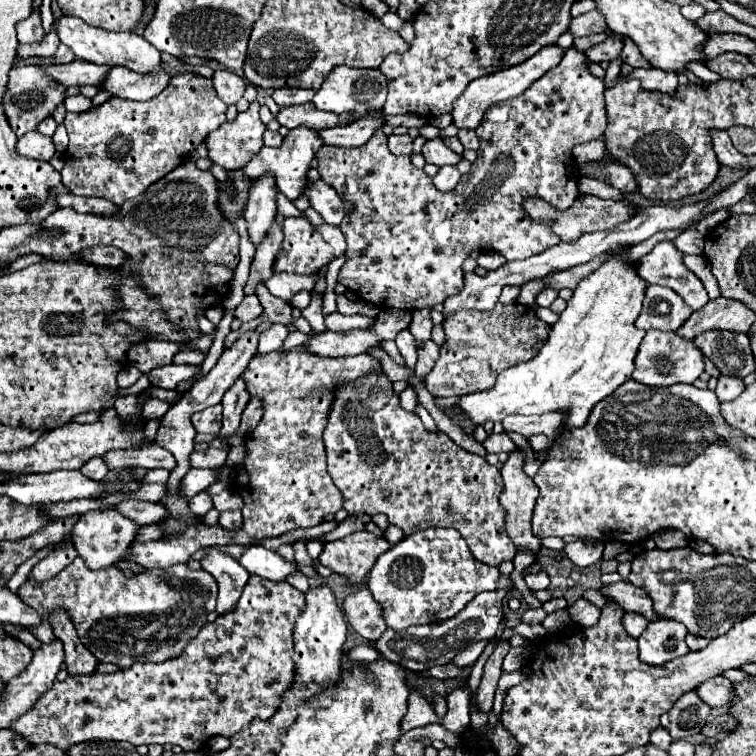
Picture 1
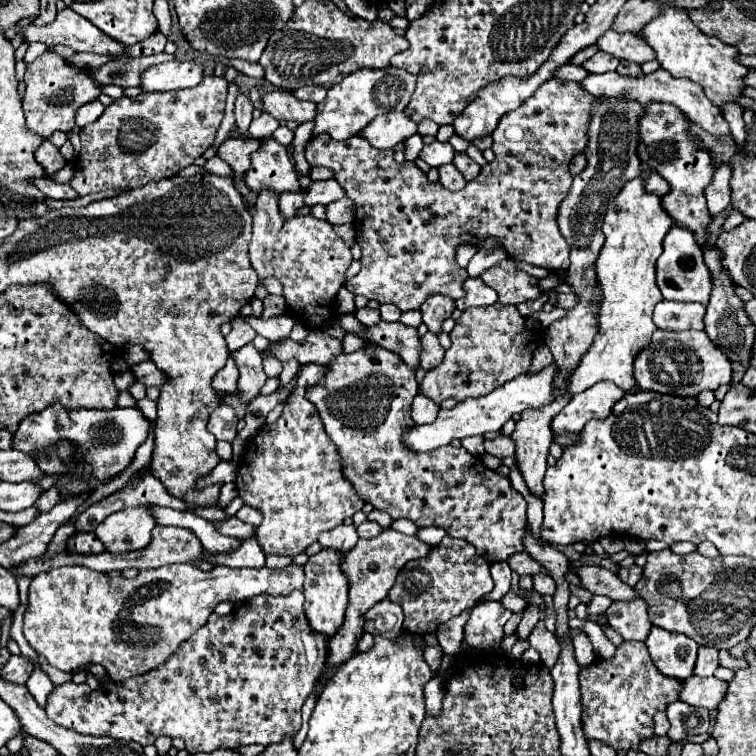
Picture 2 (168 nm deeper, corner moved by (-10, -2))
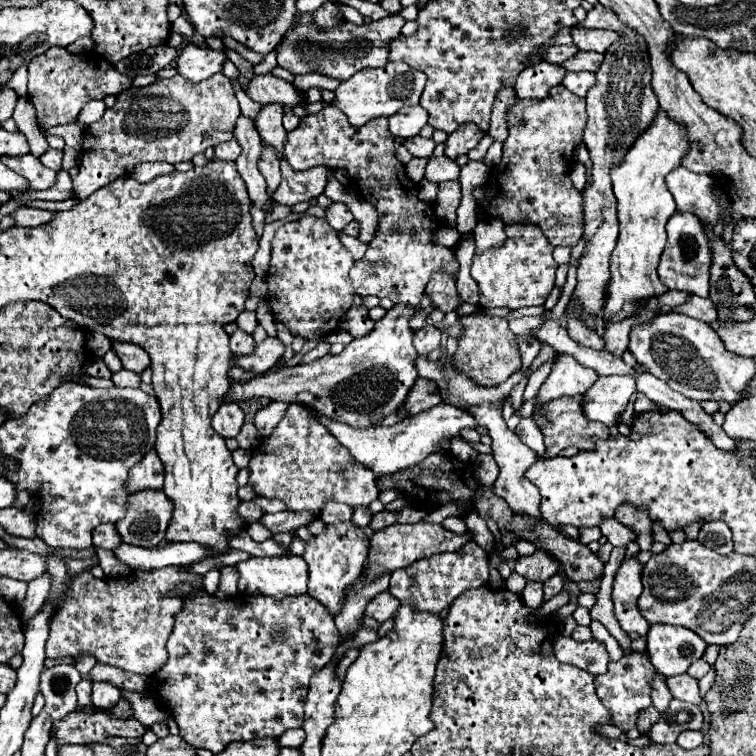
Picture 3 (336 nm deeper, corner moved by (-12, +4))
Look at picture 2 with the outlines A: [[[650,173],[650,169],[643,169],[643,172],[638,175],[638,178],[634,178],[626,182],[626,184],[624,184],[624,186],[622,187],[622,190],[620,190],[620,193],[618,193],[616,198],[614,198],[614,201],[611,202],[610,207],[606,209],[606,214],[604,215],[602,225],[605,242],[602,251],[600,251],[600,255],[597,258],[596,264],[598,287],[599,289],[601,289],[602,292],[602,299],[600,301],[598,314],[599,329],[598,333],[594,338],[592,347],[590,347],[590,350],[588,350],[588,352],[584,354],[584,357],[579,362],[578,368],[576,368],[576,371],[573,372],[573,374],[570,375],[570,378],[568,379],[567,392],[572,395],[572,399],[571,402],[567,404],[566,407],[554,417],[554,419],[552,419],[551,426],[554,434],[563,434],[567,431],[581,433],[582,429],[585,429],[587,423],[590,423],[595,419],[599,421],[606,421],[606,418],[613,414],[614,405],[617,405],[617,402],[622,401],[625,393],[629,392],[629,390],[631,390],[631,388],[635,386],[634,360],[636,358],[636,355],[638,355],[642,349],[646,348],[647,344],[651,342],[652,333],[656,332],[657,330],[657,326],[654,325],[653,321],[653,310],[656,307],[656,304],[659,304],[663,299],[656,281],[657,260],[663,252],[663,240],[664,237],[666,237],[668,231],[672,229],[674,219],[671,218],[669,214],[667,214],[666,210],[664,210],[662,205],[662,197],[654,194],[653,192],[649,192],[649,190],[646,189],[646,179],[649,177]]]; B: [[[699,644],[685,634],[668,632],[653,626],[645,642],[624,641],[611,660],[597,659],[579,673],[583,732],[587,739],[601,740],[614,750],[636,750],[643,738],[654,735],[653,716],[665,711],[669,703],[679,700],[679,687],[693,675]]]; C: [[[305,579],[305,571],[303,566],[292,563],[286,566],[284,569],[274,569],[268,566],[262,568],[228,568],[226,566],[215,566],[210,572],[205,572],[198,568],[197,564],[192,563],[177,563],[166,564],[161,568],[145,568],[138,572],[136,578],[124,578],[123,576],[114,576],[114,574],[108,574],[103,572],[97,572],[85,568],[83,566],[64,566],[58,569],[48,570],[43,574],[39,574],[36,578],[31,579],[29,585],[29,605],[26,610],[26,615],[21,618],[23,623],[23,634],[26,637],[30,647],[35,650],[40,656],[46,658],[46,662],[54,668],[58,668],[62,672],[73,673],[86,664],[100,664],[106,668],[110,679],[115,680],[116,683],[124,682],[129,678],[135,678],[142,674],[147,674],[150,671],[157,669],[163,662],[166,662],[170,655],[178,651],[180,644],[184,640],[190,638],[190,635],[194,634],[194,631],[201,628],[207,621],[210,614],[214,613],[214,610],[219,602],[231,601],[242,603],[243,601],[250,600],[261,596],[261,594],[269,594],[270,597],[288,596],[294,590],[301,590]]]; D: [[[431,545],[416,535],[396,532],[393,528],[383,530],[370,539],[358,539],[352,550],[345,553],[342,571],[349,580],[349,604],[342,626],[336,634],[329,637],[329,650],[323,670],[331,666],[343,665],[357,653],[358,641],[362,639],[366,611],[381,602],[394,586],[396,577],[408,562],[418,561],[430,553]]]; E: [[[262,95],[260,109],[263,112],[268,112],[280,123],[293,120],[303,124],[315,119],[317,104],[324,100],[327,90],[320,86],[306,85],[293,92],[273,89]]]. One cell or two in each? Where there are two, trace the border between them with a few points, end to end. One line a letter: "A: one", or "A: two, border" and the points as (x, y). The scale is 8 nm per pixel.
A: two, border (625, 392), (612, 381), (601, 380), (593, 386), (572, 395)
B: two, border (645, 642), (654, 667), (664, 676), (675, 677), (681, 681)
C: one
D: one
E: two, border (292, 93), (301, 99), (311, 100), (316, 104)

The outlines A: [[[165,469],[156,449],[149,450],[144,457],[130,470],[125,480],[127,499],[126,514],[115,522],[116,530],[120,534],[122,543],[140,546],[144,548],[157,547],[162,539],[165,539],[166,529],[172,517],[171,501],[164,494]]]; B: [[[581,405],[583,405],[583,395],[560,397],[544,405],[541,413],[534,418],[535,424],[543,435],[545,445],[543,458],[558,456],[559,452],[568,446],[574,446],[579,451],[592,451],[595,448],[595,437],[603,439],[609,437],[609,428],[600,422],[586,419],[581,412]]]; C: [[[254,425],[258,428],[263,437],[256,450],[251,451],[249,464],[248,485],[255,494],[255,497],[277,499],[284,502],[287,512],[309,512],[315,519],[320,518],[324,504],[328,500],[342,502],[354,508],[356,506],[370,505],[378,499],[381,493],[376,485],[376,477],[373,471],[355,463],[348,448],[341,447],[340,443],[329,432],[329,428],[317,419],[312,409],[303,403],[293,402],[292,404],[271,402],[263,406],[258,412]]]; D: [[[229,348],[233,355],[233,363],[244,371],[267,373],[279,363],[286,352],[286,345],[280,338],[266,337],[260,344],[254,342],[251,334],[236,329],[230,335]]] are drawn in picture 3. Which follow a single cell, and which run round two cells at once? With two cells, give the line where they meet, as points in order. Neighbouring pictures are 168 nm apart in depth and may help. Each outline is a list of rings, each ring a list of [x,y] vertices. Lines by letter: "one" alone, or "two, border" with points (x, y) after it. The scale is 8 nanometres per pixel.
A: two, border (162, 490), (143, 489), (129, 494)
B: one
C: two, border (288, 405), (279, 422), (263, 438)
D: two, border (256, 344), (247, 355), (233, 357)

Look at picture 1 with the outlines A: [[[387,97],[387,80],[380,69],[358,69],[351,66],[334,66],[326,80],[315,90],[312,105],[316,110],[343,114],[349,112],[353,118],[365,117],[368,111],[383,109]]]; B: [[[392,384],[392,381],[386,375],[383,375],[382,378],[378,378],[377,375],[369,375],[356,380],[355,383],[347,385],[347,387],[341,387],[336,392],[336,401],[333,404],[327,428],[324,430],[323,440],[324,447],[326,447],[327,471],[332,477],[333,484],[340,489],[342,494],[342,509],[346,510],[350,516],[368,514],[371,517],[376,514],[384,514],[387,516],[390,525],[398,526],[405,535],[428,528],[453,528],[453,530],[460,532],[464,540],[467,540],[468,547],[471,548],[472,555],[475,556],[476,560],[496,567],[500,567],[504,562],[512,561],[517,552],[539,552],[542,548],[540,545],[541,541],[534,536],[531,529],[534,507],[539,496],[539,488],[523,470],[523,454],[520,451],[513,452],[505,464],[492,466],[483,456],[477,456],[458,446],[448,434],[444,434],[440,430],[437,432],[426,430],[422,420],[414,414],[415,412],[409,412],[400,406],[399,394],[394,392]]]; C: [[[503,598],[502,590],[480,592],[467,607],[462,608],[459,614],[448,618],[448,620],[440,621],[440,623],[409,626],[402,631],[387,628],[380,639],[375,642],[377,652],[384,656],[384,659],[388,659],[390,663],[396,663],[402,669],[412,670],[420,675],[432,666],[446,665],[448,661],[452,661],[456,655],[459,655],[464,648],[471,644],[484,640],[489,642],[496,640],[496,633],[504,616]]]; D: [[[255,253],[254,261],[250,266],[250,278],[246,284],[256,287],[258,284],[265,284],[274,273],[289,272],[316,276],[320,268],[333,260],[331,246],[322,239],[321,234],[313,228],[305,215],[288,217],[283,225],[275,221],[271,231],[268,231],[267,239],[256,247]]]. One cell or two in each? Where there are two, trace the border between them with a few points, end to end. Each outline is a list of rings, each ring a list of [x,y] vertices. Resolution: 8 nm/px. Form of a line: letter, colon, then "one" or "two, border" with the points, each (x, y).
A: one
B: two, border (500, 466), (502, 487), (498, 503), (503, 512), (504, 530), (517, 551)
C: one
D: two, border (283, 225), (281, 228), (282, 241), (274, 260), (273, 267), (275, 272)

